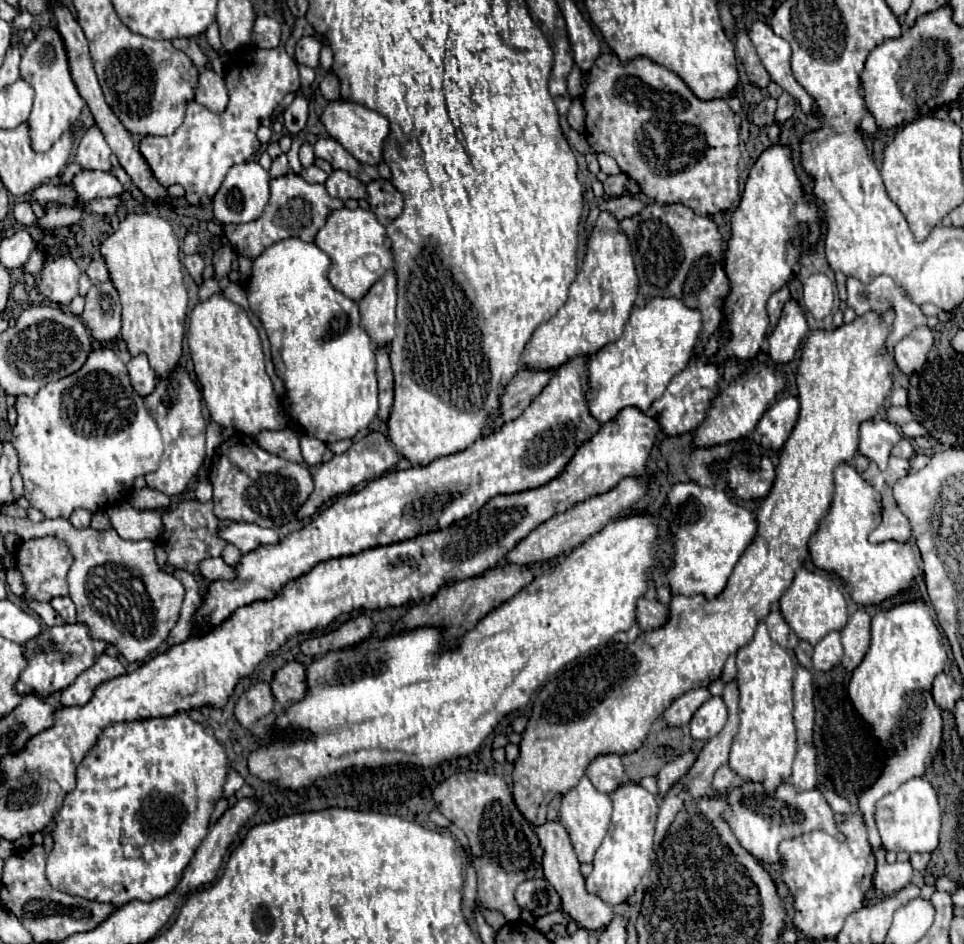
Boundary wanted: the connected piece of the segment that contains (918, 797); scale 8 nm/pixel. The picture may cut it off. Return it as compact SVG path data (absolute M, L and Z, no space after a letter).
M912 778L904 782L896 792L886 794L876 802L876 826L886 850L894 852L932 852L938 846L938 830L940 830L940 806L936 798L936 790L930 786L926 778Z

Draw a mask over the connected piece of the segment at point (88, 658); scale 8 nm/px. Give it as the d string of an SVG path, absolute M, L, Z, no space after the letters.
M62 624L42 630L38 636L24 644L24 656L28 660L22 670L14 690L18 694L36 694L40 698L48 698L54 692L66 690L86 668L94 664L94 660L106 650L108 642L92 638L90 628L86 624Z

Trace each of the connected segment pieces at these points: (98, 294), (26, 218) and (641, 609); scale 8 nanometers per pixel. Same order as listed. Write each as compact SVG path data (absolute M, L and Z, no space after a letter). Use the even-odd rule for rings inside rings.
M112 282L94 284L88 290L82 318L96 340L114 340L120 334L120 308L120 296Z
M16 202L14 208L12 208L12 214L14 214L14 218L20 226L30 226L36 220L36 216L34 216L28 202Z
M648 584L648 590L638 598L636 612L636 624L640 626L640 630L658 628L668 618L668 608L656 600L656 590L652 584Z

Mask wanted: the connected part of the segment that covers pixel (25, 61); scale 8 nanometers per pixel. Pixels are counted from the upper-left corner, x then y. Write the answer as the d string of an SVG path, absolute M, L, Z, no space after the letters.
M54 26L40 30L34 42L26 46L20 62L20 76L34 88L34 108L28 116L30 146L36 152L48 152L62 138L62 134L74 128L74 124L82 116L82 108L86 106L70 78L64 42Z

